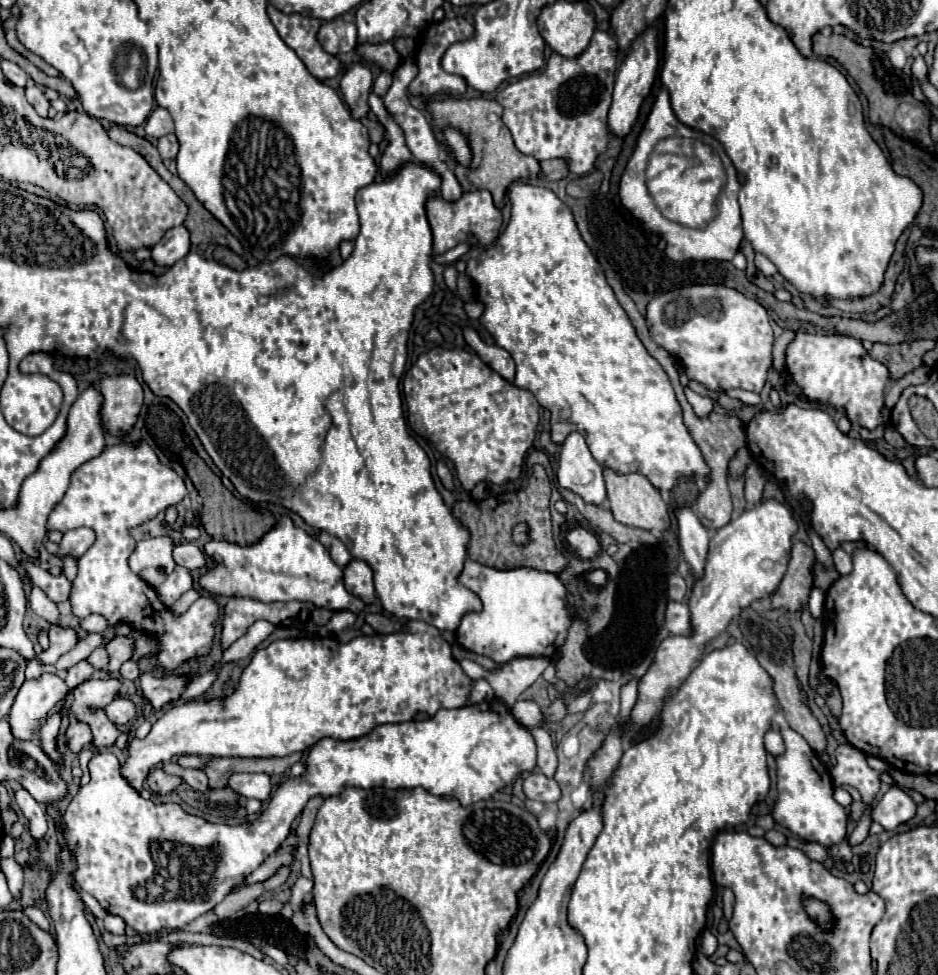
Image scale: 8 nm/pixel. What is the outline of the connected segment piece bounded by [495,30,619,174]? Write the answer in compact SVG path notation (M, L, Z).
M595 30L589 48L585 48L581 56L569 60L551 54L541 74L529 74L507 84L495 100L503 106L503 122L511 130L517 150L537 160L571 158L573 174L591 172L595 158L609 142L607 110L611 106L617 68L617 42L613 40L611 56L611 34Z

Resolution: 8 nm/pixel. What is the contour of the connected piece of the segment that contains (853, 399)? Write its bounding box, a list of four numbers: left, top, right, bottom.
[787,332,889,430]

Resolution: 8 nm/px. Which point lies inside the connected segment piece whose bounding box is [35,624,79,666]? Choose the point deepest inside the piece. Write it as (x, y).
(61, 639)

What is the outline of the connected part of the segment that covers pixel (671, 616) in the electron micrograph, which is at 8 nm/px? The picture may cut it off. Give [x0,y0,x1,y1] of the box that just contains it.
[665,602,691,634]

